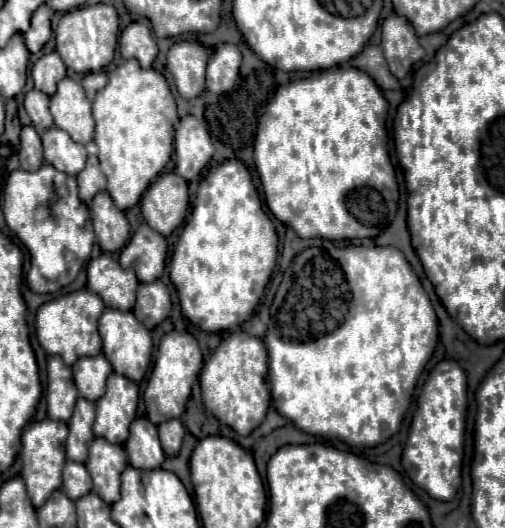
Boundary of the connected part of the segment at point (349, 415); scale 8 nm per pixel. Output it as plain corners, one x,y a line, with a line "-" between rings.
365,246
336,247
330,249
330,255
322,247
304,249
284,273
284,281
274,297
270,309
272,319
264,337
272,405
306,433
338,437
348,445
372,447
398,433
416,387
414,383
438,343
438,317
420,279
398,249
378,247
378,251
374,251
374,247

